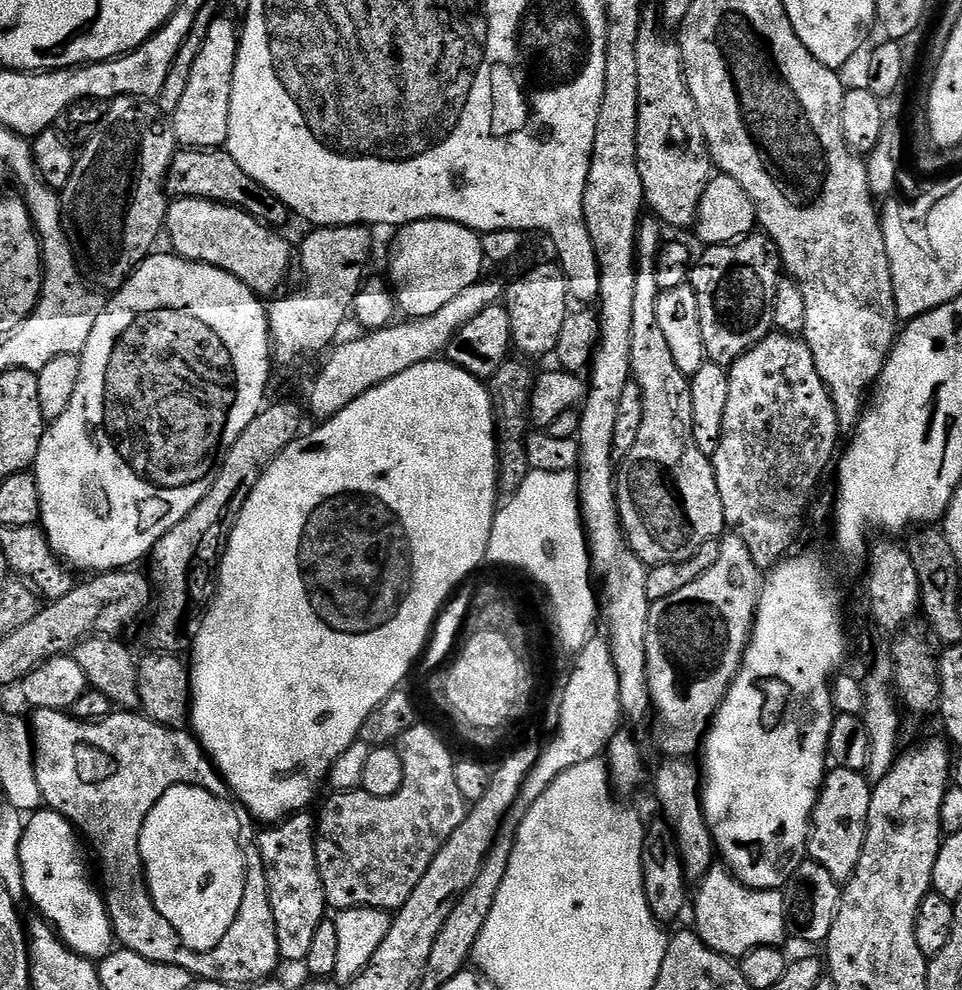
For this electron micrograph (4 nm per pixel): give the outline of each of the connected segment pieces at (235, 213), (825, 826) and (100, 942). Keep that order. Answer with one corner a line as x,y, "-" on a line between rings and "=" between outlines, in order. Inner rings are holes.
172,200
168,205
166,221
166,236
172,239
171,251
192,260
195,264
209,264
228,272
234,278
241,280
249,290
261,298
272,298
281,291
288,271
294,268
294,248
280,237
275,228
254,219
237,208
229,208
227,204
216,204
212,200
=
833,767
825,775
824,787
818,793
816,812
812,815
812,833
808,835
808,856
811,863
822,866
822,870
841,886
847,884
858,866
858,858
862,858
872,789
865,773
=
39,810
27,817
21,838
21,862
25,894
39,915
55,928
79,956
99,962
113,951
114,933
108,905
101,889
92,885
84,856
80,853
81,837
77,829
62,814

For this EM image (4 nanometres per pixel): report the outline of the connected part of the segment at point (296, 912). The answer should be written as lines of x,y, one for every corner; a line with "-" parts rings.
307,811
296,813
281,820
279,824
265,827
259,833
258,843
260,846
260,857
268,883
268,897
270,906
274,910
274,922
278,934
278,950
281,961
292,964
307,961
310,954
310,942
317,932
318,926
326,919
326,901
324,898
324,887
322,878
318,874
318,862
316,861
316,816

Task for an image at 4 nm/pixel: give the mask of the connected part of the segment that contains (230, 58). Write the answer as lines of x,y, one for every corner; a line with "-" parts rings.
227,14
217,16
206,34
202,50
198,50
198,58
194,58
190,83
182,93
182,102
178,102
178,110
170,113
172,133
176,135
177,145
205,150
220,150
227,145
230,130
230,90
234,86
234,66
239,49
237,21
235,24

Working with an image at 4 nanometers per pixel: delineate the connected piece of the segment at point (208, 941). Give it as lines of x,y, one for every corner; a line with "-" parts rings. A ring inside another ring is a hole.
186,779
186,780
184,780
184,784
186,784
186,786
188,786
188,788
176,788
176,790
172,790
172,792
170,792
170,794
168,794
168,796
166,796
166,798
164,798
164,800
162,800
162,802
160,802
160,806
158,806
158,808
154,808
154,810
152,810
152,812
150,812
150,818
148,818
148,820
146,820
146,822
142,822
142,843
140,843
140,854
142,854
142,861
141,861
141,865
142,865
142,868
143,868
143,871
144,871
144,872
145,872
145,874
147,874
147,876
150,876
150,882
152,882
152,894
154,894
154,899
155,899
155,900
157,900
157,901
158,901
158,902
160,902
160,903
157,903
157,905
156,905
156,908
157,908
157,910
162,910
162,912
164,912
164,914
166,914
166,916
168,916
168,920
169,920
169,921
170,921
170,922
174,922
174,926
176,926
176,928
180,928
180,930
178,930
178,932
180,932
180,934
182,934
182,936
184,936
184,938
182,938
182,940
178,940
178,946
180,946
180,951
184,951
184,952
189,952
189,953
191,953
191,956
199,956
199,957
201,957
201,958
209,958
209,956
210,956
210,955
213,955
213,953
216,953
216,952
219,952
219,951
220,951
220,948
221,948
221,944
223,944
223,939
224,939
224,938
225,938
225,936
226,936
226,933
227,933
227,931
228,931
228,930
230,930
230,927
231,927
231,926
233,926
233,924
234,924
234,920
235,920
235,919
236,919
236,918
237,918
237,916
238,916
238,910
242,910
242,909
243,909
243,908
244,908
244,900
247,900
247,888
248,888
248,884
247,884
247,874
249,874
249,867
248,867
248,858
247,858
247,853
244,853
244,852
243,852
243,851
244,851
244,847
243,847
243,843
242,843
242,841
241,841
241,840
240,840
240,833
241,833
241,828
243,828
243,827
244,827
244,824
242,824
242,823
241,823
241,820
240,820
240,818
239,818
239,815
238,815
238,808
239,808
239,805
238,805
238,804
237,804
237,803
236,803
236,802
235,802
235,801
234,801
234,800
233,800
233,797
232,797
232,796
231,796
231,795
229,795
229,794
223,794
223,793
221,793
221,792
219,792
219,791
213,791
213,790
212,790
212,788
209,788
209,786
208,786
208,784
205,784
205,782
202,782
202,781
194,781
194,780
193,780
193,779
-
191,892
193,892
193,894
194,894
194,895
196,895
196,897
194,897
194,898
193,898
193,900
184,900
184,899
186,899
186,898
187,898
187,896
188,896
188,895
190,895
190,894
191,894
-
168,900
184,900
184,901
182,901
182,902
181,902
181,904
180,904
180,905
178,905
178,906
177,906
177,908
175,908
175,907
173,907
173,905
172,905
172,904
171,904
171,903
168,903
168,902
169,902
169,901
168,901

